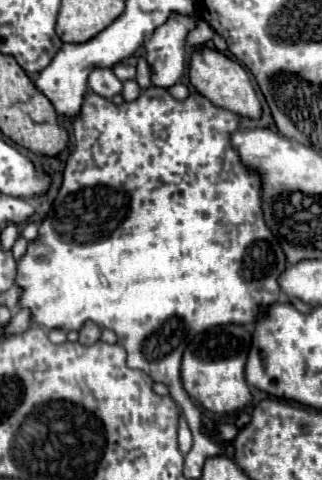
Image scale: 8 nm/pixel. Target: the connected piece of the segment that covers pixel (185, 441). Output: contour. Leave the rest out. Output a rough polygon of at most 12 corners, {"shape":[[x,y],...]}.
{"shape":[[181,414],[179,416],[179,452],[191,450],[191,432]]}

